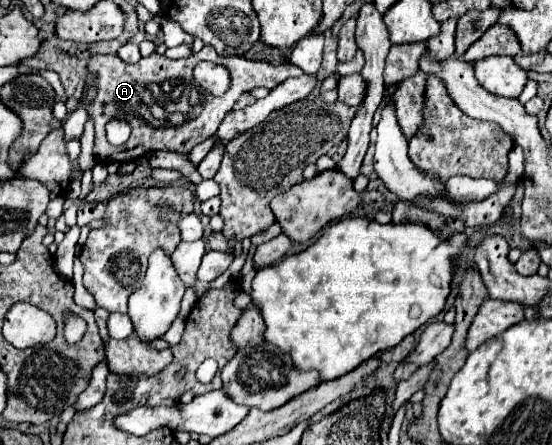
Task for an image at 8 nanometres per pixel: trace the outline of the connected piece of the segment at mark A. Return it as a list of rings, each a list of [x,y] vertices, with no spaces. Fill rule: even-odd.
[[[204,45],[202,51],[192,53],[186,59],[172,61],[166,55],[152,53],[150,57],[140,59],[136,65],[124,63],[118,55],[94,55],[88,63],[88,77],[92,75],[98,75],[98,95],[88,107],[88,113],[94,117],[94,127],[96,127],[94,155],[102,163],[106,161],[128,163],[152,151],[176,151],[176,153],[192,151],[198,143],[216,133],[224,115],[232,109],[232,105],[238,101],[242,93],[252,91],[256,87],[272,89],[288,77],[300,77],[302,69],[298,69],[292,63],[272,65],[266,61],[252,61],[246,57],[218,57],[214,47]],[[198,61],[218,61],[230,69],[232,85],[222,97],[202,93],[202,87],[192,77],[192,69]],[[148,95],[152,95],[154,101],[150,101]],[[152,103],[158,103],[164,109],[158,109],[160,113],[156,113]],[[112,115],[120,115],[128,119],[132,125],[130,139],[120,147],[110,145],[106,139],[104,125]]]

